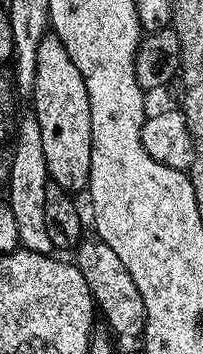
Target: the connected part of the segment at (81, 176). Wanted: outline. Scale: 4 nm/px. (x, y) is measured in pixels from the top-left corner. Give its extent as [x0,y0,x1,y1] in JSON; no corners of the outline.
[30,35,90,194]

